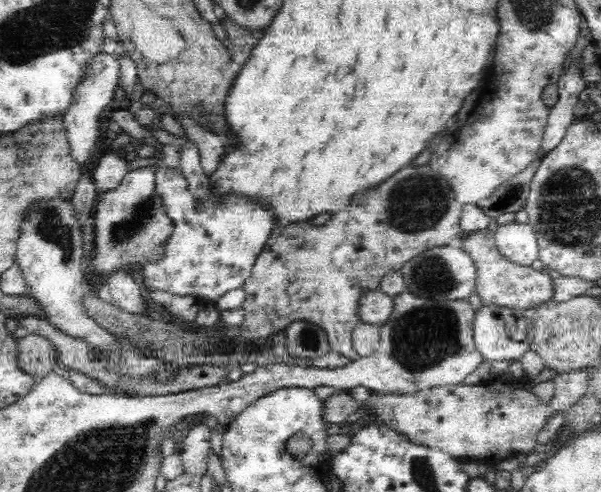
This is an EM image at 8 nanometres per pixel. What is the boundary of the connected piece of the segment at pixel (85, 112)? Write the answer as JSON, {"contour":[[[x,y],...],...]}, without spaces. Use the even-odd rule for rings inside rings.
{"contour":[[[101,52],[91,57],[88,69],[83,71],[83,77],[73,90],[71,105],[64,113],[63,124],[67,130],[67,140],[71,146],[71,154],[79,164],[83,165],[88,158],[90,149],[94,146],[98,132],[99,115],[108,110],[114,99],[115,89],[119,81],[119,64],[113,55]]]}

